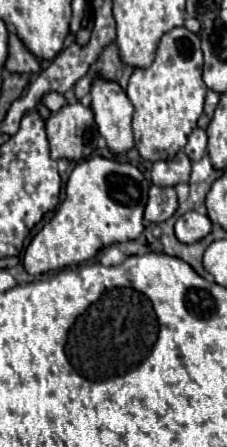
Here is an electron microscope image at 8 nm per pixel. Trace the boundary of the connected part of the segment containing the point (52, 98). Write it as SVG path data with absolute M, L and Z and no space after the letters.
M49 92L49 94L43 96L43 104L45 104L51 112L57 112L57 110L63 108L67 102L65 102L65 98L63 98L61 94L57 94L57 92Z

